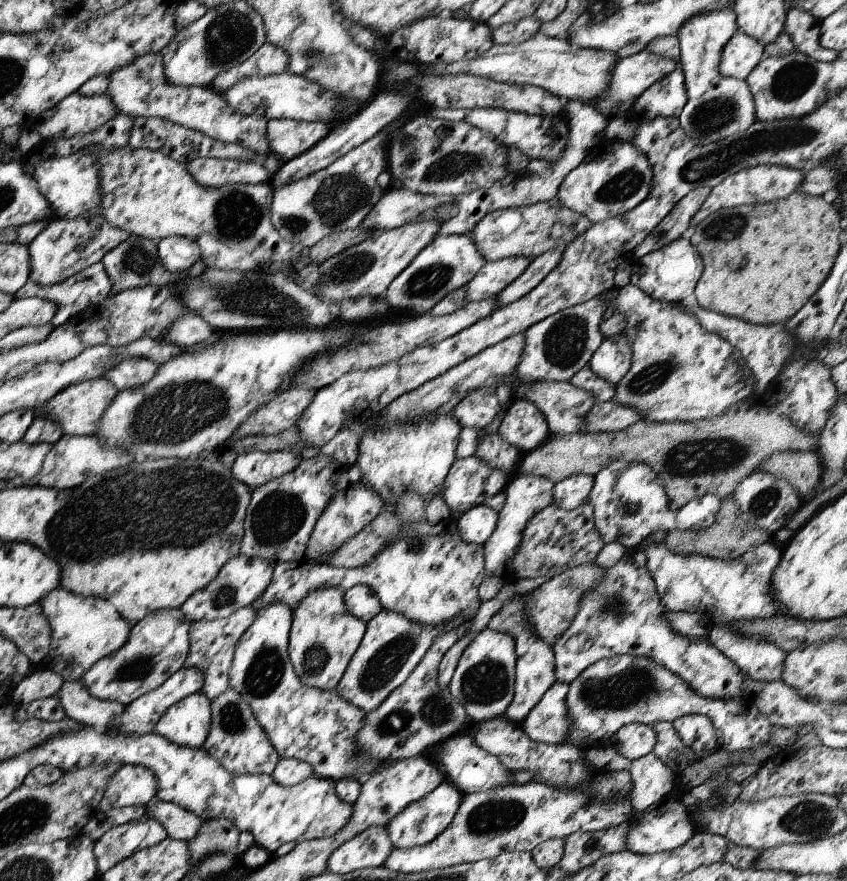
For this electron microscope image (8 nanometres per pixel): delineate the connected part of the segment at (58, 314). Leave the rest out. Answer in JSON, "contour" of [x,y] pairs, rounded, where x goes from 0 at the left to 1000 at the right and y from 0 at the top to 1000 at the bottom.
{"contour":[[[120,297],[109,300],[104,305],[93,308],[74,320],[64,323],[40,323],[34,318],[17,334],[20,339],[27,337],[46,337],[51,341],[57,341],[66,347],[63,361],[57,365],[61,372],[67,372],[78,363],[86,362],[86,359],[92,354],[105,351],[107,346],[113,346],[120,341],[130,336],[130,328],[132,327],[131,317],[123,308]]]}

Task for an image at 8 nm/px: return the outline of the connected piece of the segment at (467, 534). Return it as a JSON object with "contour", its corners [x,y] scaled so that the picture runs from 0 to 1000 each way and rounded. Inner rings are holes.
{"contour":[[[574,572],[551,578],[540,590],[541,610],[553,617],[569,619],[584,602],[588,582]]]}

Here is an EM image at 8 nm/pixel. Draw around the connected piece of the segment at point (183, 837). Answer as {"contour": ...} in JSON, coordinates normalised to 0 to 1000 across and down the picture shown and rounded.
{"contour":[[[181,906],[175,911],[174,924],[190,934],[197,950],[210,955],[224,955],[241,934],[231,924],[207,911],[196,911],[185,906]]]}

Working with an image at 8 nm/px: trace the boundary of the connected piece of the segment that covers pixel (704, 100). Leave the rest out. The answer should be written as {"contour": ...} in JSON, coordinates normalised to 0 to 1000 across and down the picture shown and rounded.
{"contour":[[[854,8],[848,12],[817,18],[797,39],[811,112],[798,135],[805,150],[830,165],[877,150],[891,137],[889,108],[881,91],[855,87],[848,78],[851,56],[870,34],[867,14]]]}

